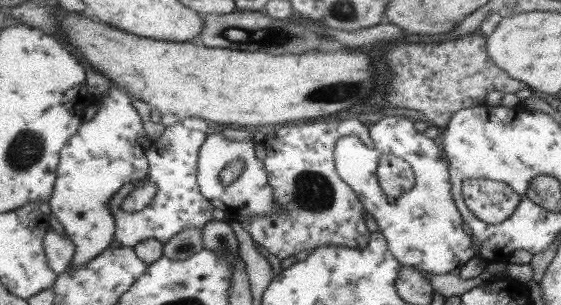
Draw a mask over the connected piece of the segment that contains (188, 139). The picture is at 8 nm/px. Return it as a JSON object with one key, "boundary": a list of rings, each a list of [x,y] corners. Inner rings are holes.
{"boundary":[[[183,117],[175,125],[169,125],[165,128],[146,154],[149,164],[148,179],[156,185],[158,192],[155,197],[152,197],[149,205],[146,205],[141,211],[133,213],[129,213],[122,208],[123,200],[132,192],[133,185],[125,185],[112,197],[110,200],[111,209],[108,207],[107,210],[110,221],[109,237],[111,239],[115,239],[122,247],[129,248],[133,248],[137,243],[147,239],[155,239],[164,245],[171,240],[171,237],[177,236],[181,231],[185,231],[185,229],[199,229],[199,231],[202,231],[207,222],[214,220],[214,205],[200,192],[197,173],[198,151],[205,141],[207,129],[209,129],[207,121],[199,117]]]}

